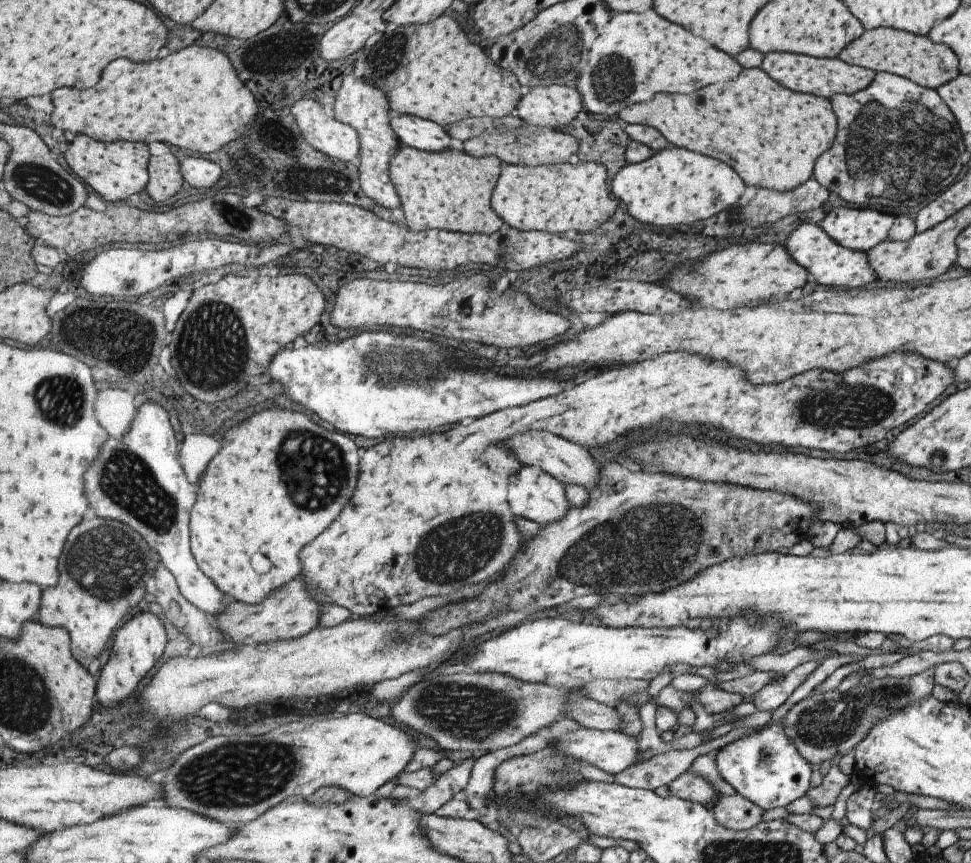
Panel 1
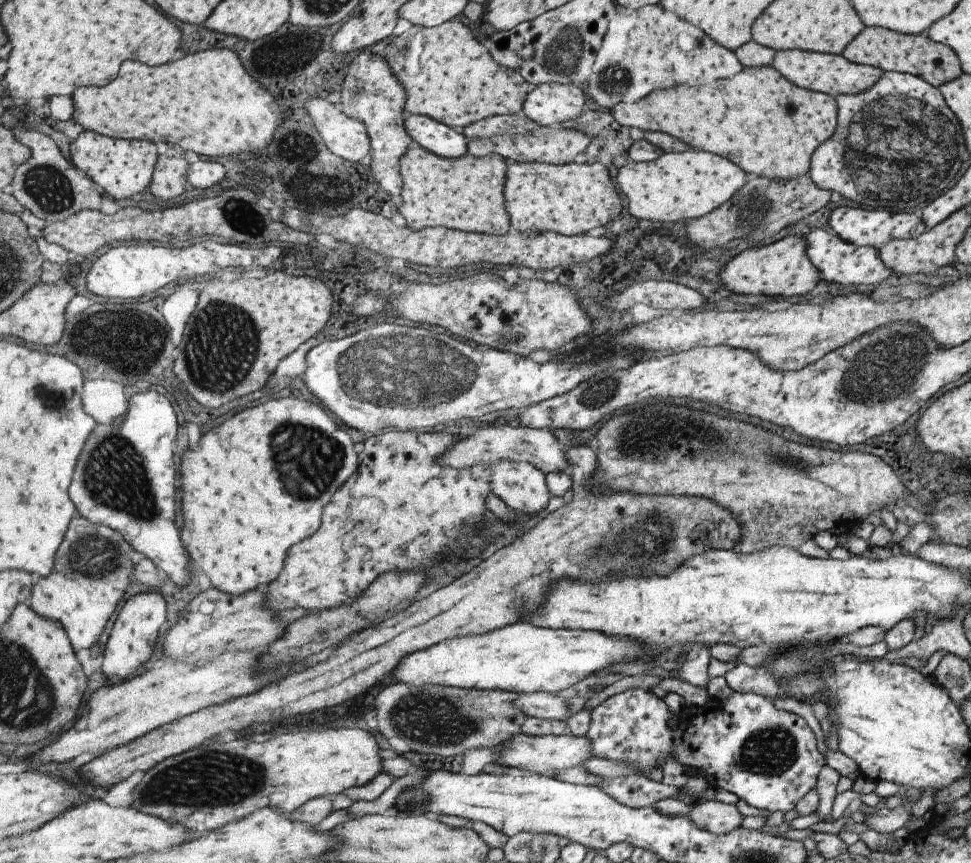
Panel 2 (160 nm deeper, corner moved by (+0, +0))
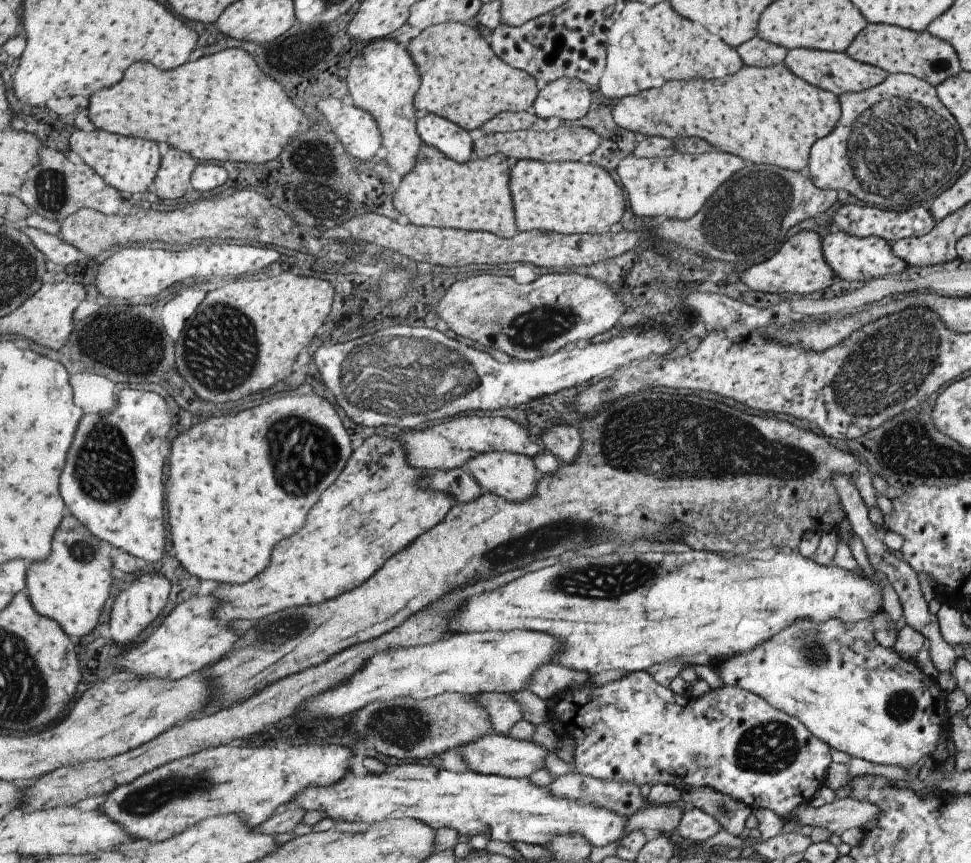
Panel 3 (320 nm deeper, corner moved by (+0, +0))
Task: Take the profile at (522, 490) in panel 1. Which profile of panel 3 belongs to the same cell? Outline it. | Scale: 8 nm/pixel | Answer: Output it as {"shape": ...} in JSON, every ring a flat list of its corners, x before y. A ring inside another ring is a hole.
{"shape":[[489,451,477,455,467,461,464,468,475,477,483,492,498,494,513,502,521,502,532,497,532,494,536,493,536,482,540,478,533,458,509,451]]}

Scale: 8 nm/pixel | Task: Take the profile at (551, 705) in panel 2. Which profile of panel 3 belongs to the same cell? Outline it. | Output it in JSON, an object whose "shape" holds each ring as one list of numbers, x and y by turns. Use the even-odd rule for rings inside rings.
{"shape":[[484,692,476,695,476,700,488,710,492,730,499,735,506,735,521,720,519,704,507,693]]}

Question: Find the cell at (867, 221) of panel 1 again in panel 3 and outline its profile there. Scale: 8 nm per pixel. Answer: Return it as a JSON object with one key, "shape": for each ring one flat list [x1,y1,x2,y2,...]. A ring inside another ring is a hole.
{"shape":[[845,204,838,208,832,218,842,233,847,233,856,237,878,236,884,238,888,243,894,243,899,238,920,237,927,234,936,224,936,220,931,216,928,207,921,205,911,207,902,211,880,210,867,206,857,206]]}

